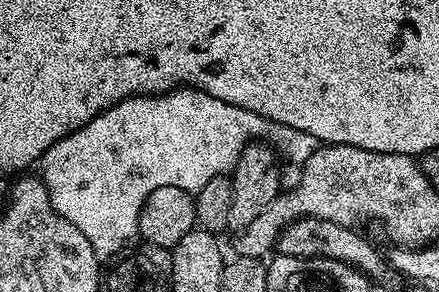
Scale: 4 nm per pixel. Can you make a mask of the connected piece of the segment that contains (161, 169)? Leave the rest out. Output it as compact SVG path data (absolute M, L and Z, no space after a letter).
M178 87L162 95L134 95L107 107L98 117L50 145L50 149L46 149L44 156L38 160L38 175L50 193L53 209L66 217L70 225L86 233L86 241L90 241L97 255L112 257L123 252L131 244L128 242L132 238L137 238L140 210L154 189L162 185L174 185L183 191L195 193L202 189L202 185L206 185L206 181L232 172L244 148L260 140L271 144L282 156L283 162L288 162L293 169L303 165L318 146L318 141L310 137L310 133L272 123L250 109L218 101L218 97L210 97L210 93L205 91Z

